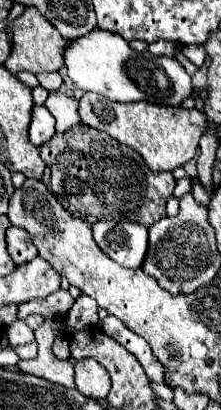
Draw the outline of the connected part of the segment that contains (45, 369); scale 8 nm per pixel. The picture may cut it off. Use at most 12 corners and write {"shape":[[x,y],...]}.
{"shape":[[57,319],[34,331],[37,357],[19,361],[23,373],[75,387],[73,363],[51,351]]}

